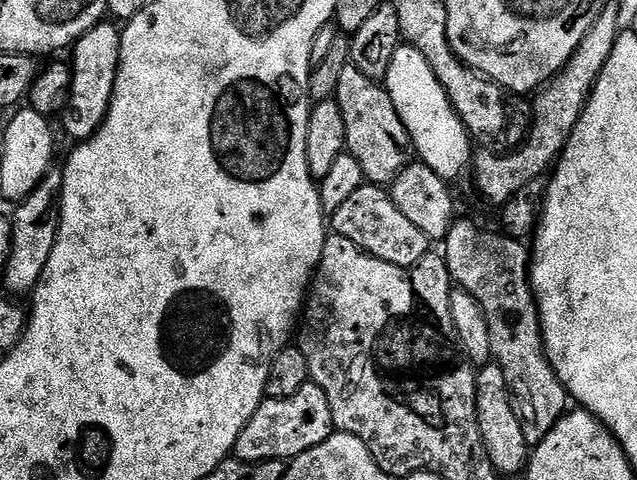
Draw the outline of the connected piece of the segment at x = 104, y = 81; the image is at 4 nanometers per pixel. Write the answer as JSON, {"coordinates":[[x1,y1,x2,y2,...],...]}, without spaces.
{"coordinates":[[104,22,93,26,82,38,75,41,70,49,71,96,61,116,63,128,72,136,72,141,88,140,105,122,107,111,111,108,111,99,115,93,115,83,119,73,121,58,121,32,114,23]]}

